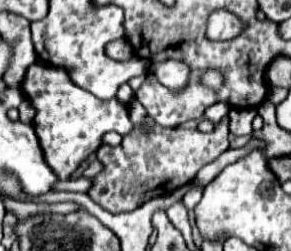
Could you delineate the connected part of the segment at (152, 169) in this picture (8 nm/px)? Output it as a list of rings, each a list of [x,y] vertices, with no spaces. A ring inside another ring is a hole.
[[[224,116],[212,132],[162,128],[152,118],[148,118],[146,124],[150,128],[148,134],[134,128],[118,146],[102,144],[96,152],[104,170],[94,178],[88,196],[112,214],[142,206],[150,198],[164,194],[164,188],[180,188],[188,184],[202,166],[214,162],[228,150],[228,116]]]

